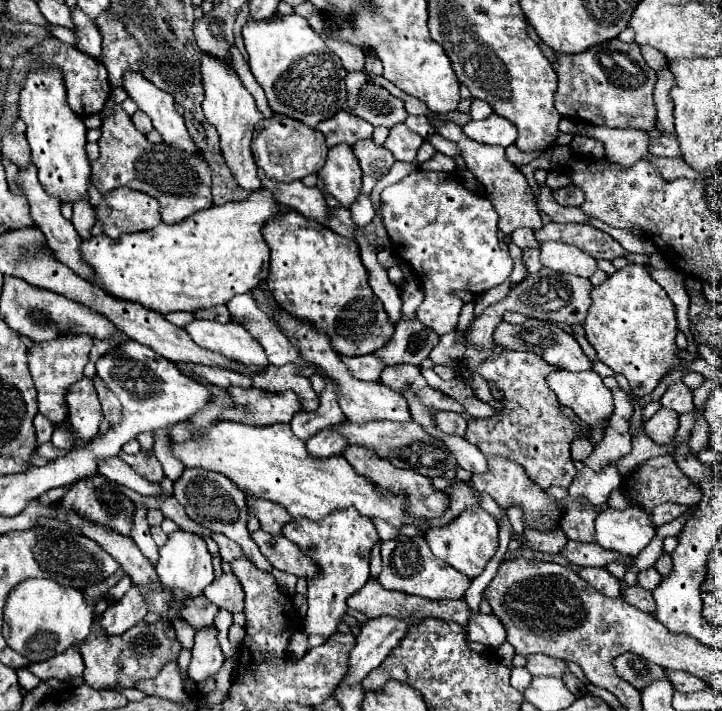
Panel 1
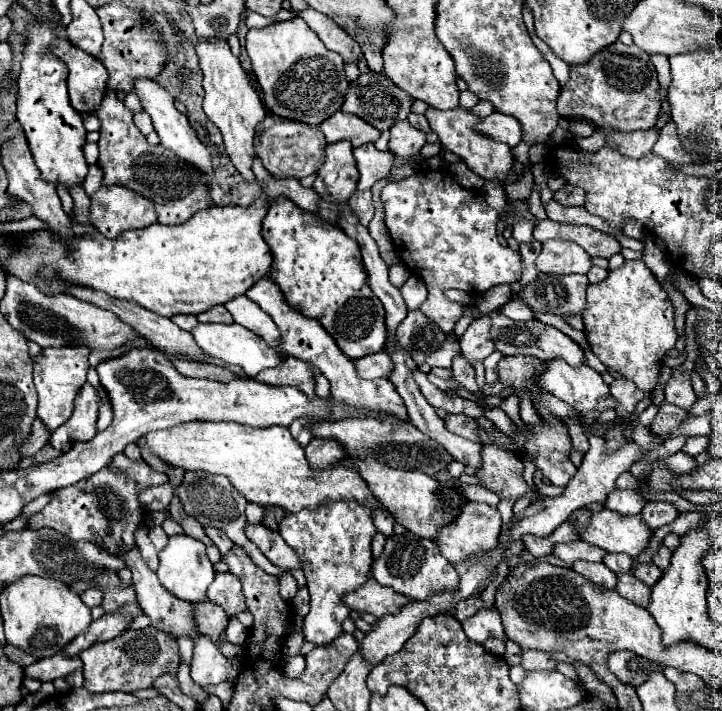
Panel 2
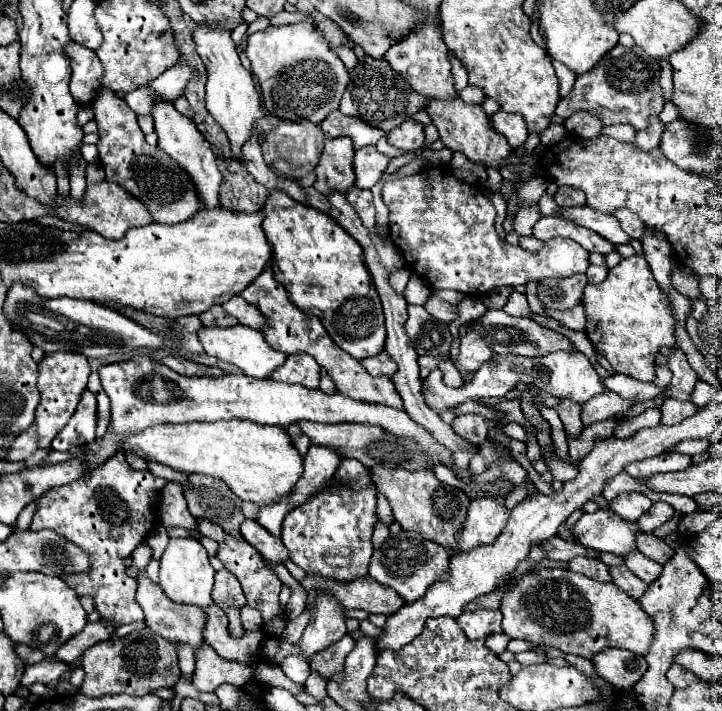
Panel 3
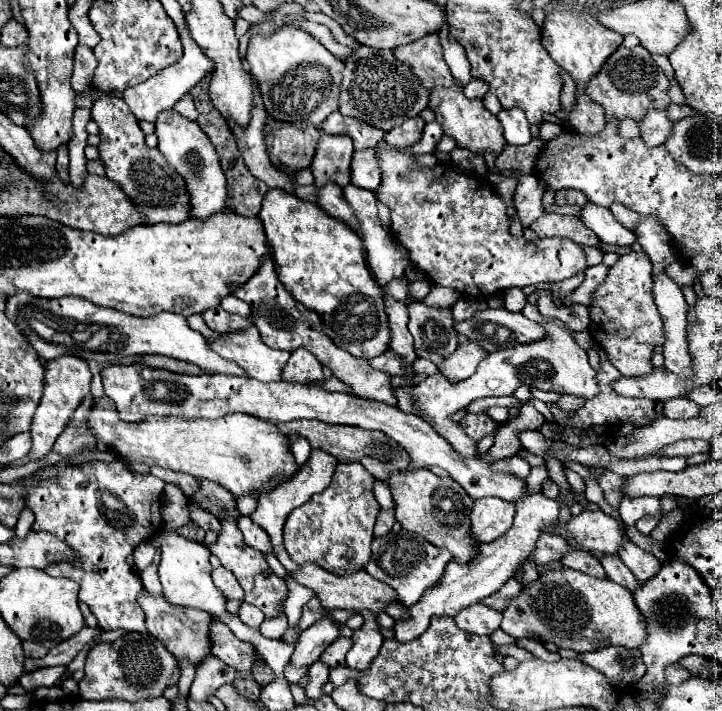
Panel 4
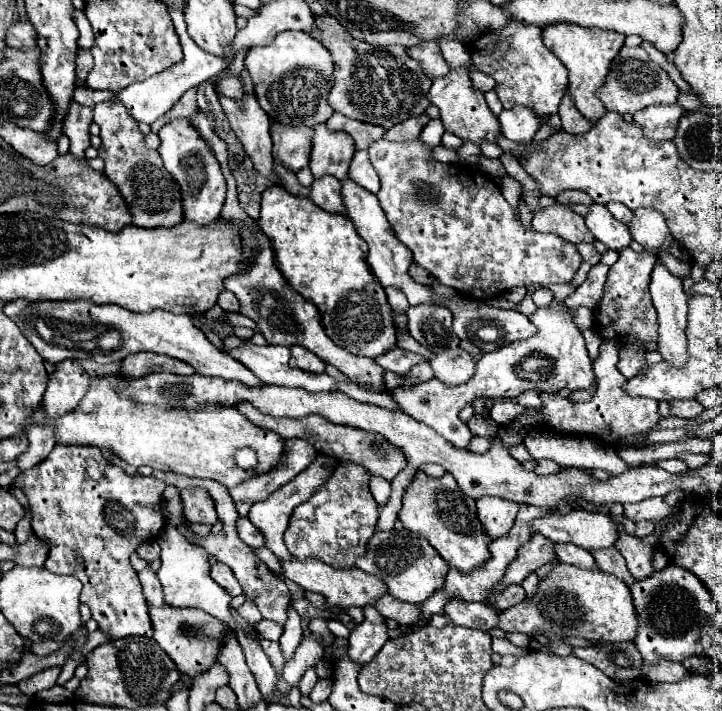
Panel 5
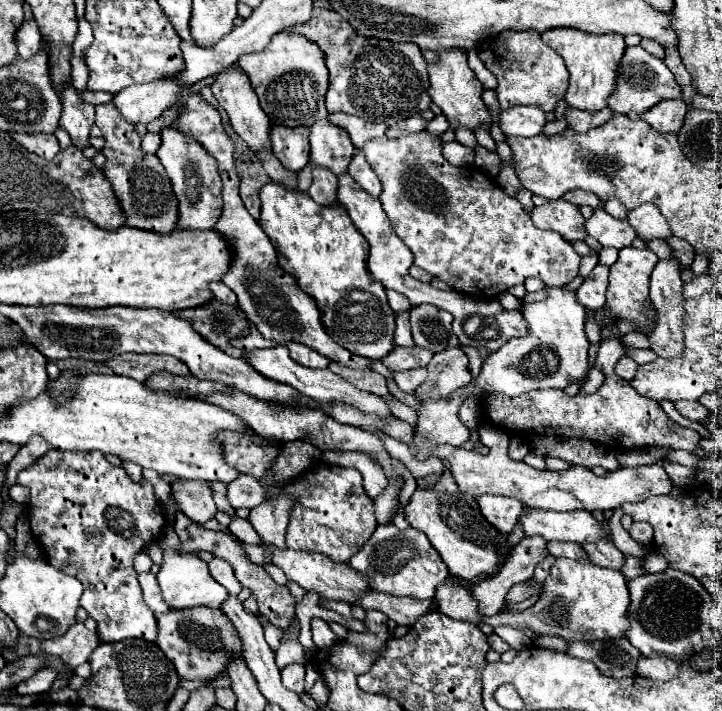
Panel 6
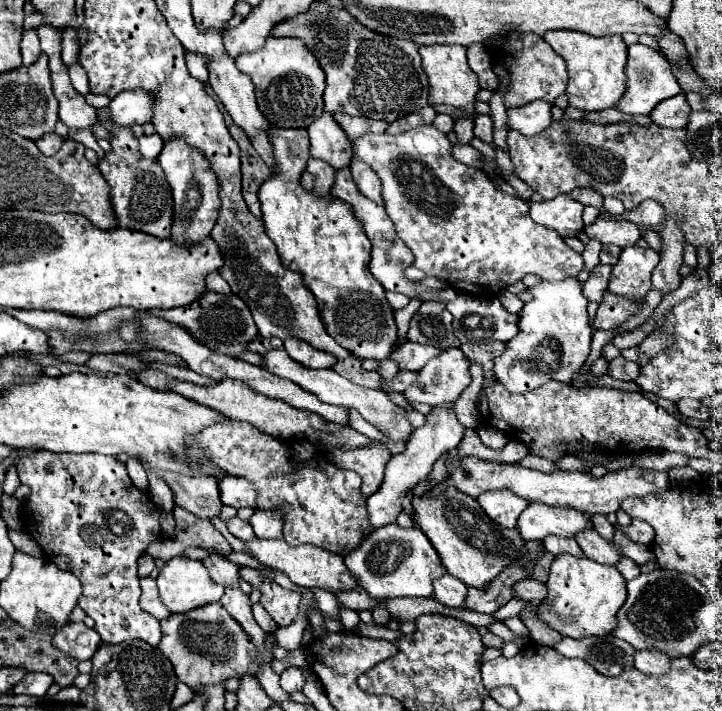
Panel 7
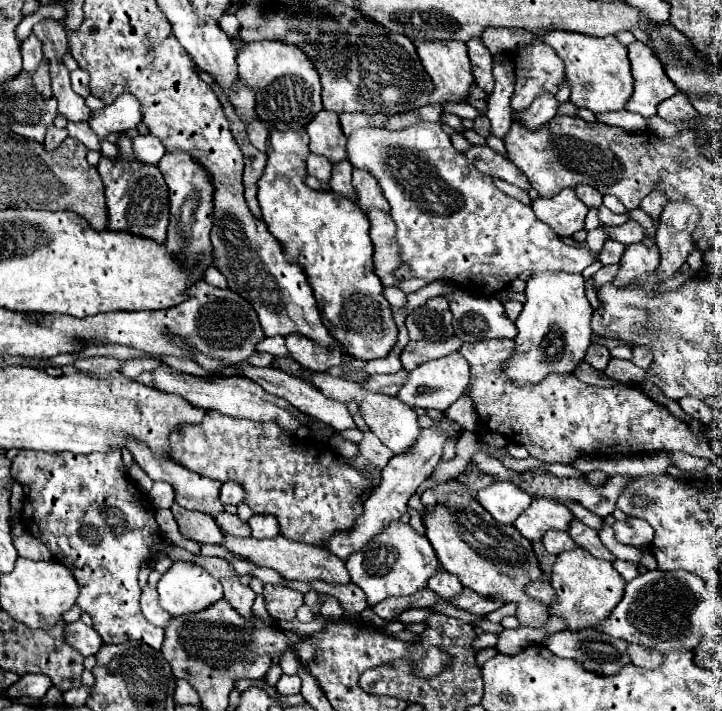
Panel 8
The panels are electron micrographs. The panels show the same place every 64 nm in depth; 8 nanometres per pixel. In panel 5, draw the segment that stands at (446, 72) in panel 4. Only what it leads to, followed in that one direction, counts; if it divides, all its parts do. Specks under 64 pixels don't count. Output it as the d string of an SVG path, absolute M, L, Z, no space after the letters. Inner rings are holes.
M428 40L428 42L420 44L420 46L408 48L408 54L420 62L424 74L430 76L430 78L434 78L434 76L444 76L444 74L448 72L448 64L446 64L446 60L442 58L440 46L438 46L434 40Z

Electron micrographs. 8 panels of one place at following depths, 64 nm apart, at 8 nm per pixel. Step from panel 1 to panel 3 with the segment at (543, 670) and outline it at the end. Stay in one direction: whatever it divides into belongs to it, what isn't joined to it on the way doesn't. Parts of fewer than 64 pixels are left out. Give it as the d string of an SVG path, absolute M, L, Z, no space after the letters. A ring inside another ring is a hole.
M528 650L528 652L518 652L514 654L516 660L520 664L540 664L540 662L546 662L546 654L542 650Z

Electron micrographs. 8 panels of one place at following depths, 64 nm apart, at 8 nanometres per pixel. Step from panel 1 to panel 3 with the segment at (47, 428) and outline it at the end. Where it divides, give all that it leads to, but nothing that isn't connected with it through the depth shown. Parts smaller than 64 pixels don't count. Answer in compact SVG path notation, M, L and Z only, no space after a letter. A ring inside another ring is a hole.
M30 426L26 432L22 432L14 442L12 448L8 450L6 460L8 462L18 462L18 460L26 460L32 452L36 452L36 426Z

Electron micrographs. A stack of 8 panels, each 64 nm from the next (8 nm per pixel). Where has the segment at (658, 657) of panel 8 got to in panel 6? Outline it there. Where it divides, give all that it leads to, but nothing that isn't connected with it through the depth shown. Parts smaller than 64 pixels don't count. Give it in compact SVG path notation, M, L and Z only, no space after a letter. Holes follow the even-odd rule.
M648 656L638 660L638 670L640 676L652 678L652 680L670 680L678 672L678 662L670 660L668 656Z

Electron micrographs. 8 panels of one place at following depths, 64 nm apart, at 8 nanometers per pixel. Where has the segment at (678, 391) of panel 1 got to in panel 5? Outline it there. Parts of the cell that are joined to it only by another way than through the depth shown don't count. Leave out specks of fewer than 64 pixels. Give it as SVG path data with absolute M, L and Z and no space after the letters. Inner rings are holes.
M656 264L652 270L652 282L650 282L650 296L654 302L654 308L658 312L658 352L662 358L674 366L684 366L688 360L686 354L686 314L688 314L688 296L682 288L682 280L674 276L664 264Z

